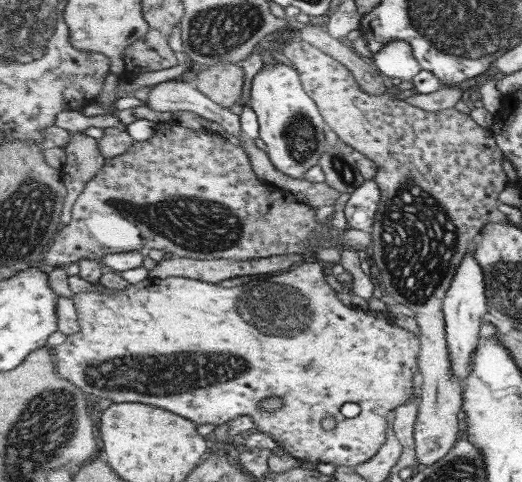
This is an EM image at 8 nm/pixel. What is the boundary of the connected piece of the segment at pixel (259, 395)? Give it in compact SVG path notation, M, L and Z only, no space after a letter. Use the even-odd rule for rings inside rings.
M303 262L300 266L291 271L280 272L279 274L268 274L243 283L242 285L224 288L218 284L204 282L181 276L171 276L165 279L148 277L146 280L128 285L122 291L108 290L101 286L96 291L80 292L71 298L76 304L78 318L80 318L80 331L68 335L66 342L52 348L52 354L57 362L58 372L68 378L80 390L94 398L108 398L113 403L139 402L166 410L174 414L184 415L184 418L192 419L198 424L228 424L235 418L244 415L254 417L257 428L264 434L271 436L278 445L290 454L290 456L303 461L310 462L331 462L335 466L358 466L376 454L380 445L386 439L386 415L396 407L402 405L406 399L416 395L415 382L412 381L416 370L419 370L419 338L400 330L396 324L388 324L384 316L368 316L368 322L364 324L364 310L358 307L348 307L336 294L336 290L329 286L322 271L322 265L318 263ZM268 398L282 398L284 405L274 411L266 411L262 402ZM346 402L355 402L361 407L361 411L353 418L346 418L342 415L342 406Z

